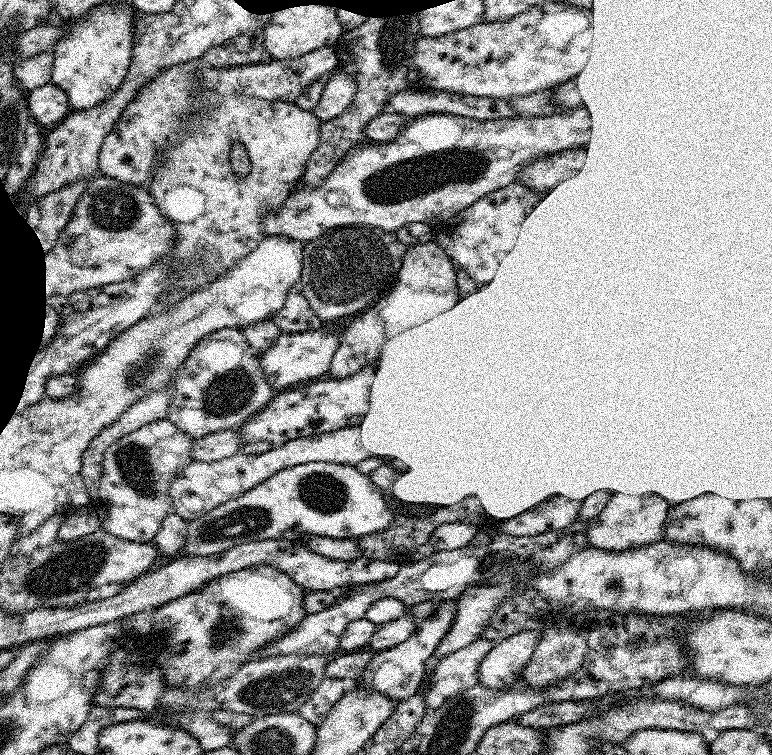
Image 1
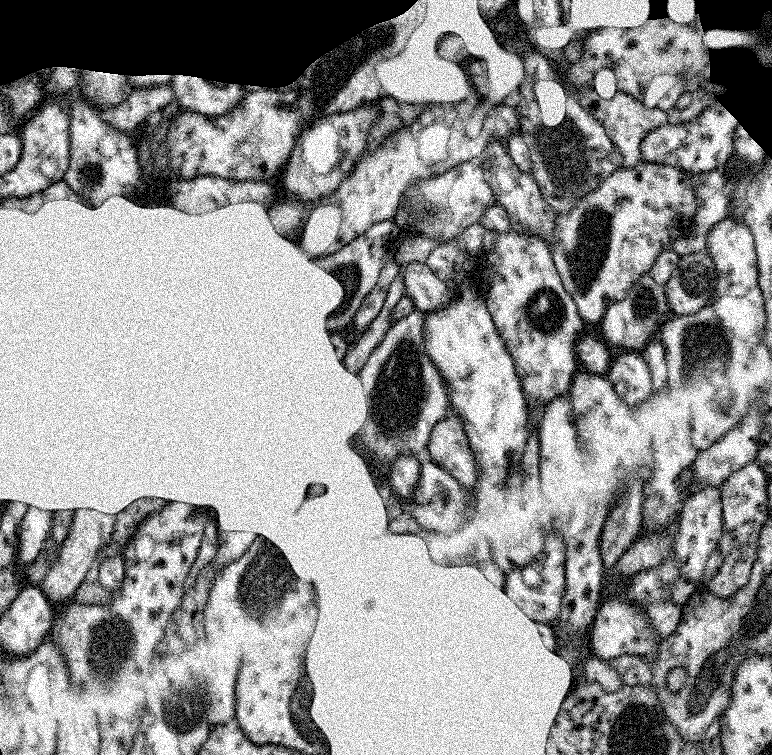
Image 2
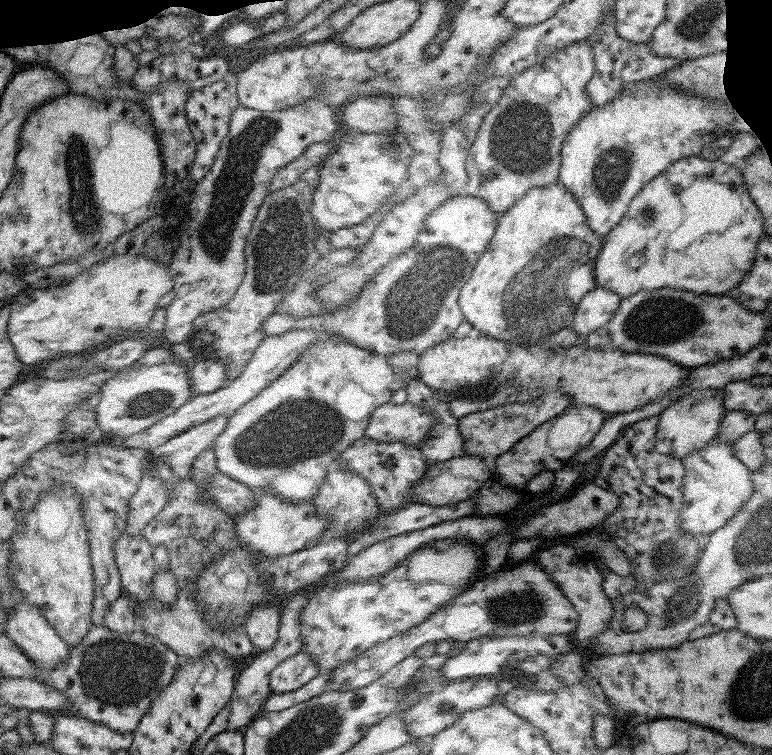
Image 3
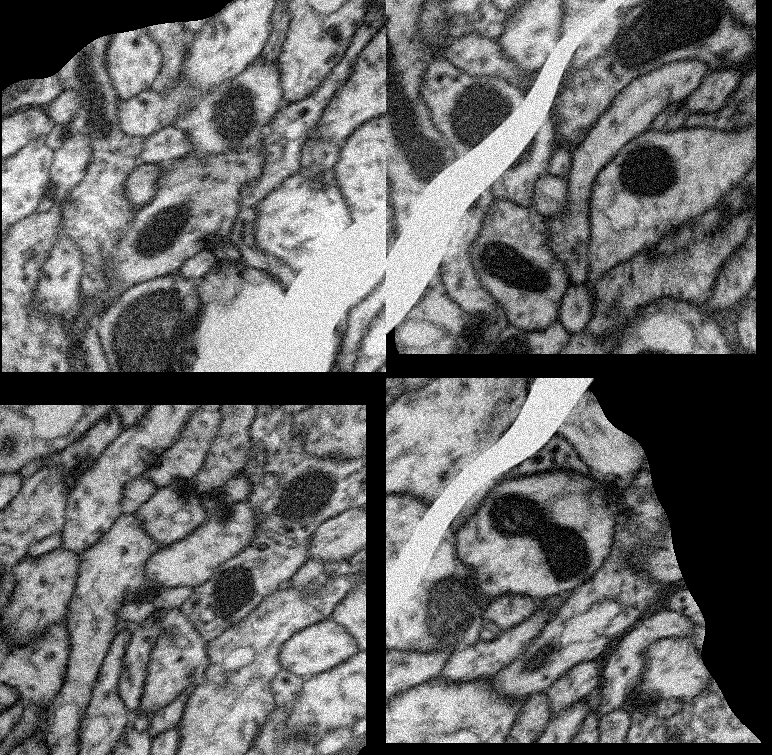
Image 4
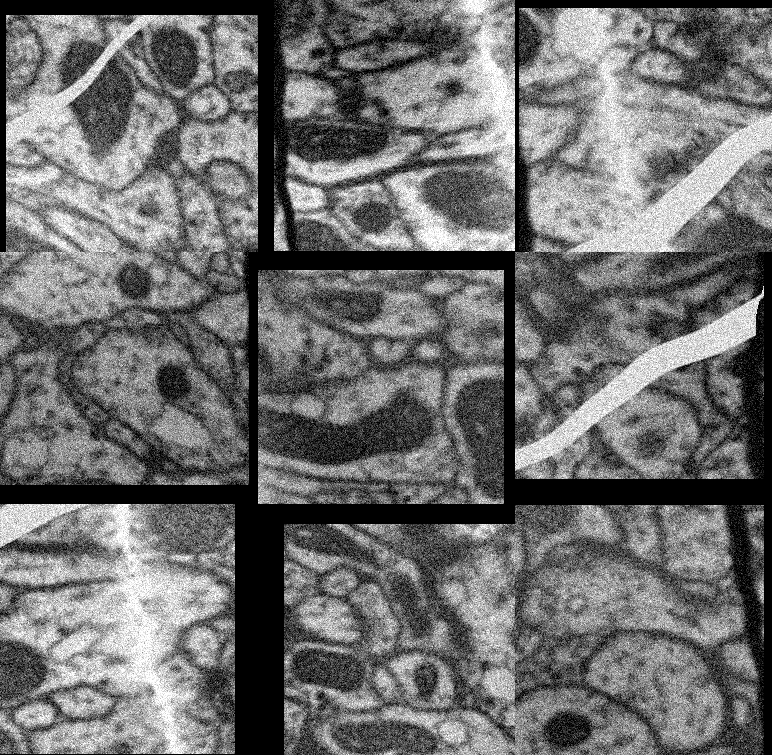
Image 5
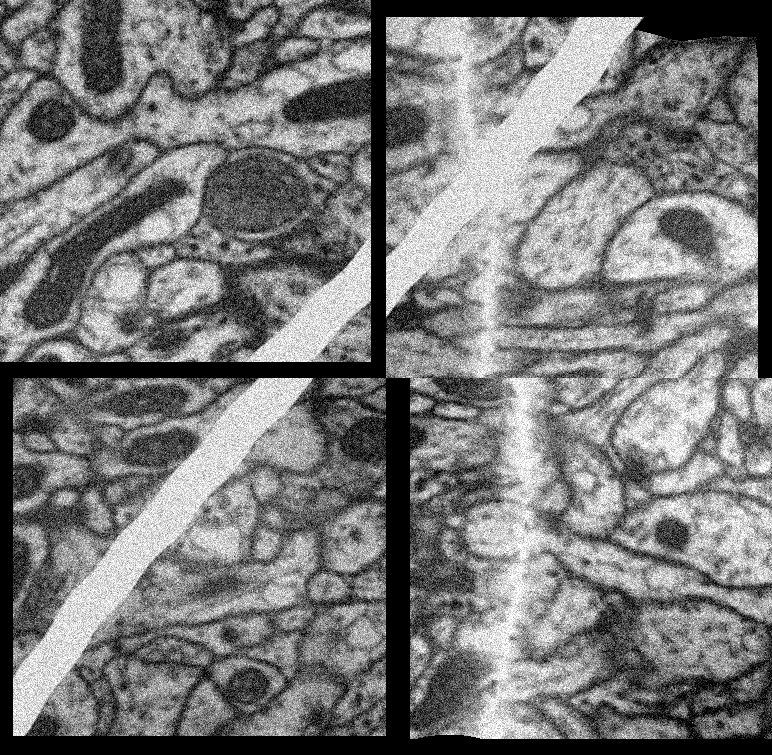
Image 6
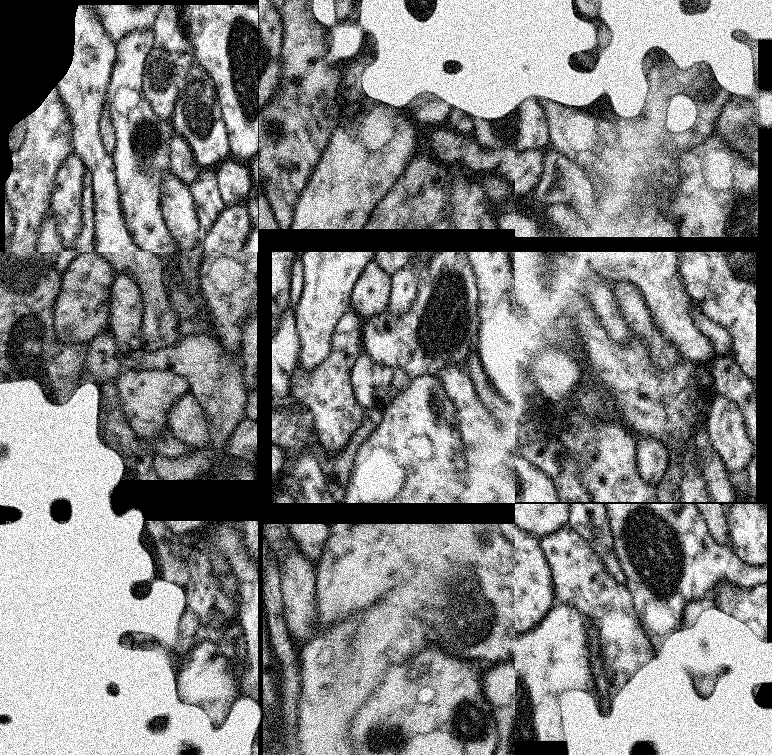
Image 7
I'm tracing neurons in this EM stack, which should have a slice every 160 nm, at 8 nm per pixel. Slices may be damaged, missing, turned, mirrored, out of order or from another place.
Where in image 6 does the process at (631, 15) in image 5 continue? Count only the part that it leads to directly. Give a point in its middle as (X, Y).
(324, 24)

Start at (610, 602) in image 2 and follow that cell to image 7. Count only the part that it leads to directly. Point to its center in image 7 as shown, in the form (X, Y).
(187, 423)

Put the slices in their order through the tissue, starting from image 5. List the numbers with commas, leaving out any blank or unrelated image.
5, 6, 1, 4, 7, 2, 3

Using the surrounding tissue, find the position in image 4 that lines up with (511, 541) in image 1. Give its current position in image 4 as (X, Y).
(59, 569)

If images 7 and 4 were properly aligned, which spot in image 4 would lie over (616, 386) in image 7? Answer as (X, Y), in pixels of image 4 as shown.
(142, 245)

